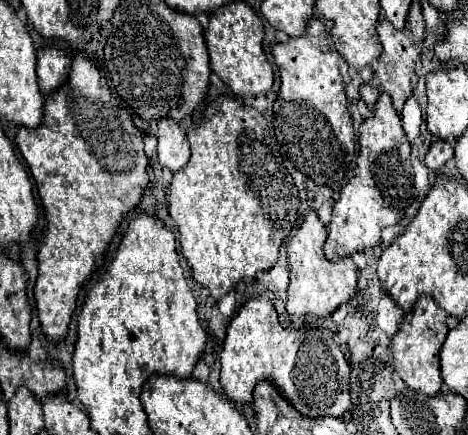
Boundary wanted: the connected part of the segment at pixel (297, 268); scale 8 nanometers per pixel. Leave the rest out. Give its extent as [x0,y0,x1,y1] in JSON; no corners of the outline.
[287,210,357,318]

